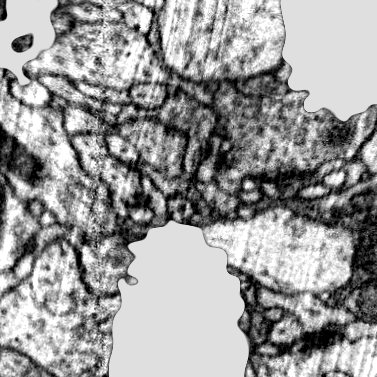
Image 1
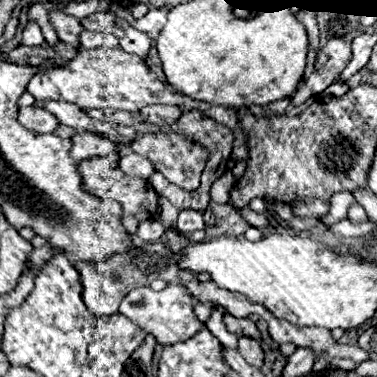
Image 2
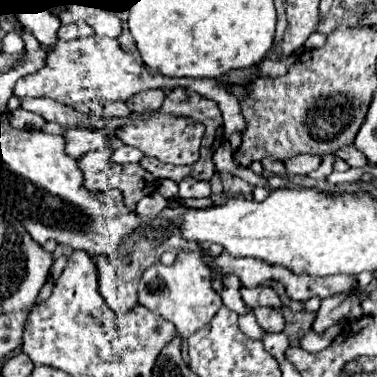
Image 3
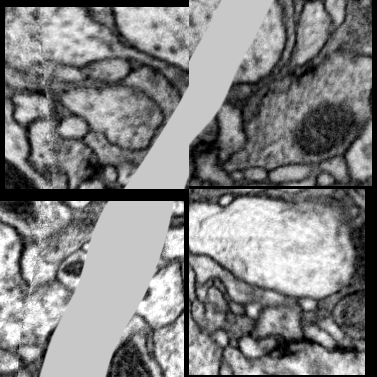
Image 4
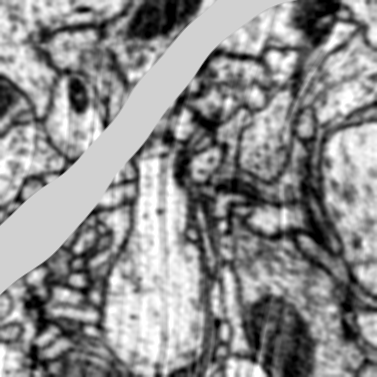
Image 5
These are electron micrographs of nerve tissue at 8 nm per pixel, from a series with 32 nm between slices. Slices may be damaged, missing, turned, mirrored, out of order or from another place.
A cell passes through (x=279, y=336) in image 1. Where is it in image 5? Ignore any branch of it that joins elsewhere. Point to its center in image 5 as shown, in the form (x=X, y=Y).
(x=66, y=304)

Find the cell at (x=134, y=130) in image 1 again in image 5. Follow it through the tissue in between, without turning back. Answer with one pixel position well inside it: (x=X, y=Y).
(x=264, y=144)

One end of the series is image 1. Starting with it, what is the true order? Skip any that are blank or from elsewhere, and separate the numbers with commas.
1, 2, 3, 4, 5

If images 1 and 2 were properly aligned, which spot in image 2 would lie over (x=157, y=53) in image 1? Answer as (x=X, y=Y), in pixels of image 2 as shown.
(x=161, y=76)

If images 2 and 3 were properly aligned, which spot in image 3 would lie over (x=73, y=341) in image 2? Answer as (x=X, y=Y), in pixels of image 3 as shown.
(x=94, y=338)

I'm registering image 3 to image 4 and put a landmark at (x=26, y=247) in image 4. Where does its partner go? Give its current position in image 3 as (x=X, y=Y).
(x=100, y=269)

